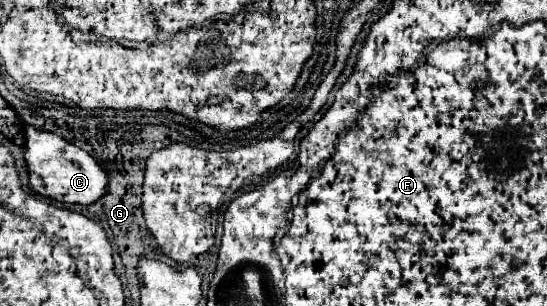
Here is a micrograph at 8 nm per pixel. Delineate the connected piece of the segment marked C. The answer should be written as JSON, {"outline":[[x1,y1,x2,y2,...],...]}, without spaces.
{"outline":[[24,126,24,160,30,188,46,198,64,204,92,204,106,192,108,178,102,166,88,152,76,148,54,132]]}

